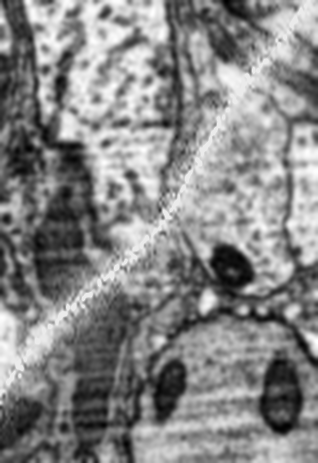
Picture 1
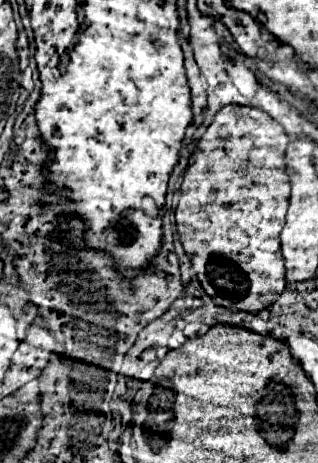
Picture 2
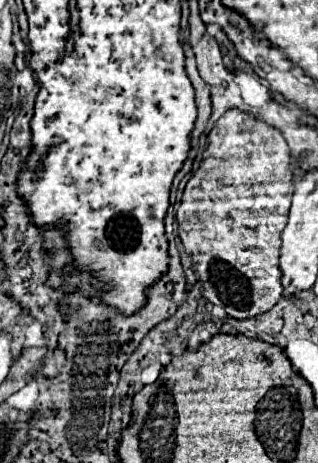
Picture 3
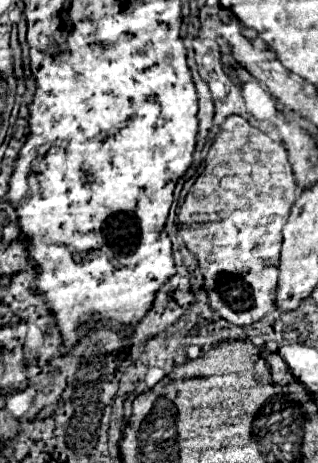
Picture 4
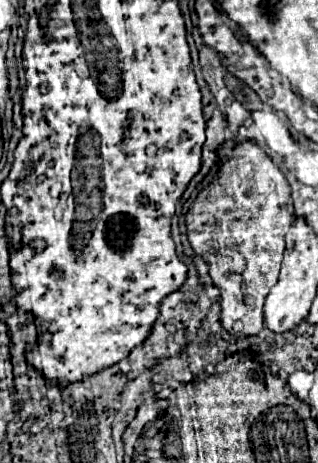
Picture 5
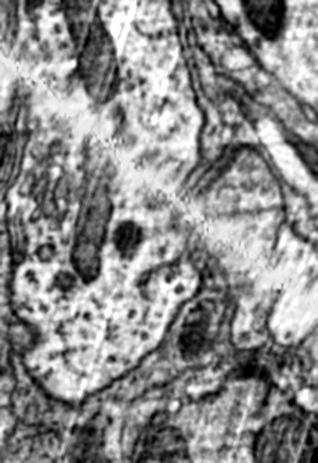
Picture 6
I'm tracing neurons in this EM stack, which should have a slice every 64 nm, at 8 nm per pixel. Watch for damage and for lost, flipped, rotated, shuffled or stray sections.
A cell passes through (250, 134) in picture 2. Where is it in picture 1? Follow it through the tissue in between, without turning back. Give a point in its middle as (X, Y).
(235, 194)

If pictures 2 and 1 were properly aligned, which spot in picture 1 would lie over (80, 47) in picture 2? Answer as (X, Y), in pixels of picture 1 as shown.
(75, 54)

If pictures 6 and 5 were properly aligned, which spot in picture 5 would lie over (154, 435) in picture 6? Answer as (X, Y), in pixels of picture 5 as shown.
(147, 429)

